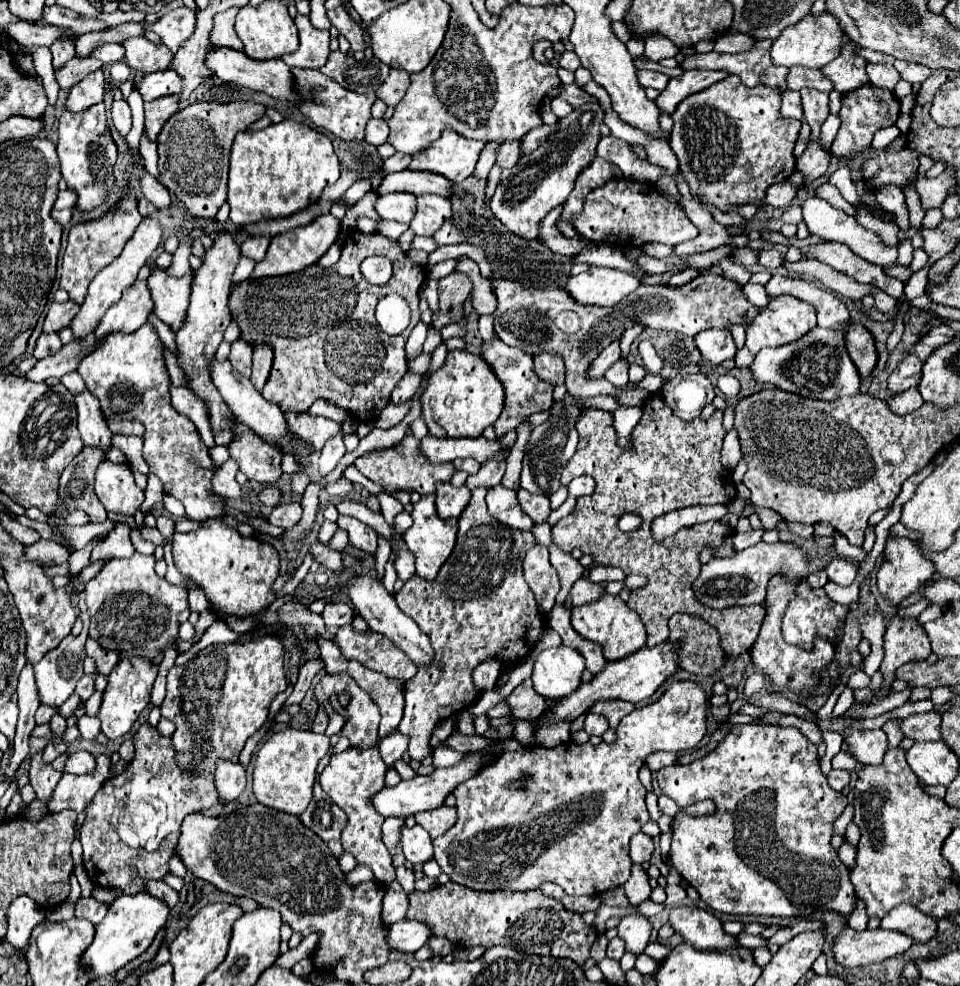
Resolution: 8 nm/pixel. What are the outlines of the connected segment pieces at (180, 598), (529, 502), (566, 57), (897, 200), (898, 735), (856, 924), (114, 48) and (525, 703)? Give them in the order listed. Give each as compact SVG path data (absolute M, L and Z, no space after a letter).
M134 553L130 559L112 559L104 569L86 583L84 595L90 613L90 637L96 639L104 649L118 651L122 657L154 657L154 651L166 647L170 639L178 635L178 625L188 619L188 589L182 585L172 585L154 571L154 555Z
M520 489L518 491L518 501L520 501L520 507L530 515L530 519L534 523L544 523L550 515L550 500L543 493L528 493L526 489Z
M564 51L558 63L562 69L568 69L568 71L576 71L580 67L580 59L574 55L574 51Z
M885 185L875 191L875 197L883 209L895 215L895 222L902 231L910 228L909 212L903 192L895 185Z
M892 719L887 721L882 729L885 731L888 737L888 749L896 748L899 746L900 742L904 738L904 734L900 729L901 719Z
M858 899L856 911L854 911L854 915L850 915L850 919L848 919L848 925L850 925L852 929L866 929L866 927L868 927L868 915L866 915L864 901L862 901L862 899Z
M106 43L106 45L100 45L96 47L96 51L92 53L92 57L104 61L104 63L116 63L116 61L122 61L126 55L124 47L120 43Z
M522 681L508 697L508 709L520 721L536 721L546 711L546 703L544 697L534 693L532 681Z

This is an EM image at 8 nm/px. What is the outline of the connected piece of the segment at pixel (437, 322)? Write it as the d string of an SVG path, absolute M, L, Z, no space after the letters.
M458 271L440 279L440 285L438 285L440 311L432 319L432 325L436 327L436 331L440 331L440 327L446 323L462 319L464 301L468 299L470 289L472 289L472 283L470 283L468 275L462 275Z

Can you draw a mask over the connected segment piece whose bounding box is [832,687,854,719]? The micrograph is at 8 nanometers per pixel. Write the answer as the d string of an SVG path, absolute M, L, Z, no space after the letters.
M844 687L844 691L840 693L840 697L838 697L838 701L836 701L836 705L834 705L834 711L832 711L832 717L836 719L836 717L840 717L844 711L848 711L850 707L852 707L852 703L854 703L854 697L852 697L852 689L848 689L848 687Z

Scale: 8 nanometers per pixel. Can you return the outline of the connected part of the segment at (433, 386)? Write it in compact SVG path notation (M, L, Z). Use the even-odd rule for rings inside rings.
M448 351L444 365L432 373L422 395L422 417L432 437L480 437L504 407L504 387L492 367L468 351Z

